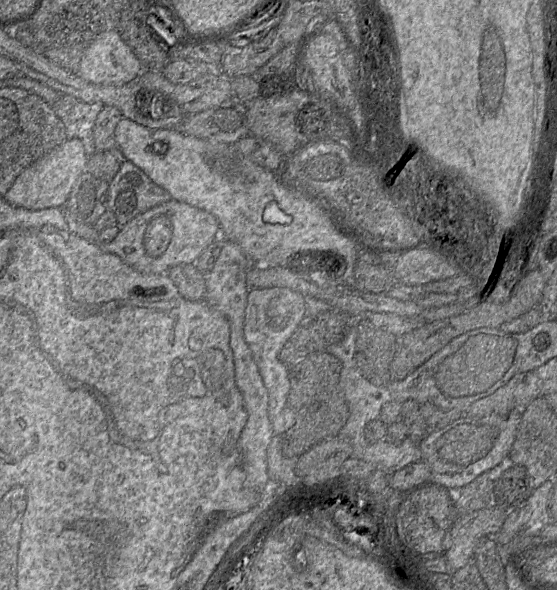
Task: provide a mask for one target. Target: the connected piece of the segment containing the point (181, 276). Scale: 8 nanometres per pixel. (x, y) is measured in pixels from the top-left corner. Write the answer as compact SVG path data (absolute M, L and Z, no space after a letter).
M180 264L168 270L167 276L187 300L197 301L206 297L206 276L195 264Z

